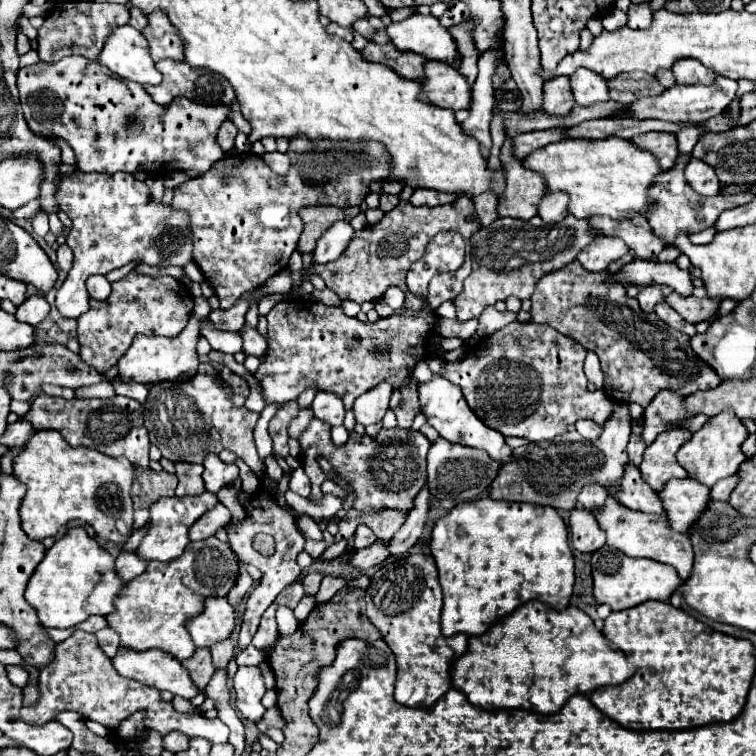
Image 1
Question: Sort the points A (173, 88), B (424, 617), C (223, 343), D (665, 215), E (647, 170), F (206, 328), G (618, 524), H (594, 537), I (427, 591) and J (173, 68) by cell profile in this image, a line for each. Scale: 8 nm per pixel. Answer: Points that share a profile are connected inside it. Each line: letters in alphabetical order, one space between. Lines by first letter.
A J
B I
C F
D
E
G
H

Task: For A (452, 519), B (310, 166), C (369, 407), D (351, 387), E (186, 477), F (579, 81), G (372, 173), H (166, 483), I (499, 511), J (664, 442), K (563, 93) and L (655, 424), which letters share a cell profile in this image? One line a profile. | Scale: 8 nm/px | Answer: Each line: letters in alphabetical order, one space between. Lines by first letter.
A I
B G
C
D
E
F
H
J
K
L

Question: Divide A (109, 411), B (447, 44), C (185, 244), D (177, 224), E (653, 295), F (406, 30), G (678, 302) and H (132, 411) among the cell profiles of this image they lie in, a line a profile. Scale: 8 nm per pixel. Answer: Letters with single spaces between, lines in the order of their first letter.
A H
B F
C D
E
G

